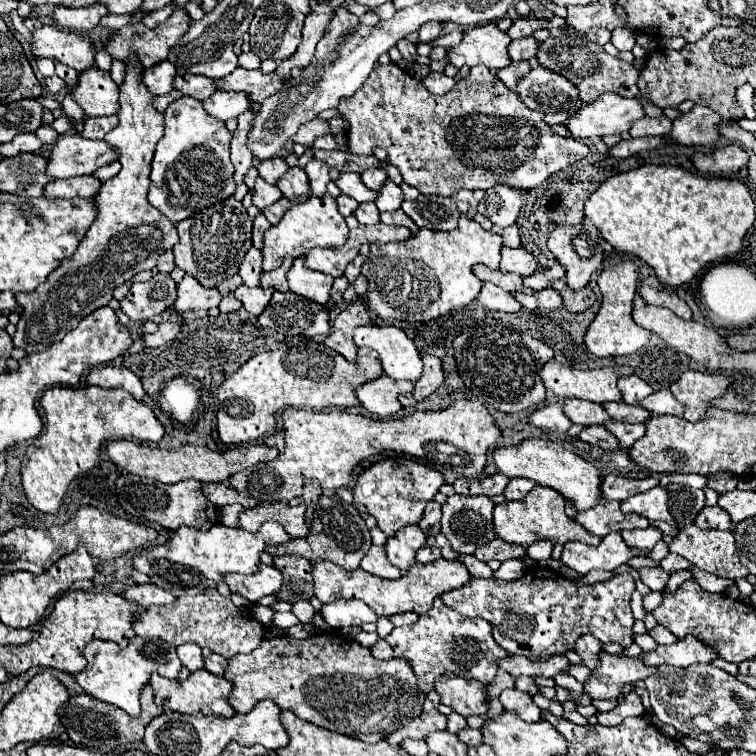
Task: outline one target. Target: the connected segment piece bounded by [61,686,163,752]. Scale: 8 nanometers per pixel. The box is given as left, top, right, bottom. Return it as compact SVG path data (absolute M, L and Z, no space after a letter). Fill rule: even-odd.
M145 686L145 690L141 692L141 716L137 716L137 718L125 714L117 706L109 706L83 692L79 696L71 696L69 702L65 702L65 706L61 706L61 724L67 728L69 738L77 746L83 746L89 750L99 750L99 752L115 752L127 744L141 742L147 724L161 714L163 714L163 710L155 704L155 694L153 694L151 686Z

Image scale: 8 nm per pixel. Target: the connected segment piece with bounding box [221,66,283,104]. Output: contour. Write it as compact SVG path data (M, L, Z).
M237 66L229 76L221 78L221 90L237 90L251 94L255 104L261 104L269 94L275 94L277 88L283 86L283 78L277 72L263 74L257 70L245 70Z

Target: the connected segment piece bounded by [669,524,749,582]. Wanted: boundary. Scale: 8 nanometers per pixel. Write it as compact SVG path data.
M697 524L685 526L679 530L679 536L675 536L669 550L683 556L685 560L689 560L691 566L707 570L707 572L721 576L721 578L729 578L733 582L737 578L747 578L747 574L749 574L749 570L745 570L745 566L741 566L741 562L739 562L739 556L735 552L735 538L733 538L731 530L725 530L725 532L709 530L709 532L705 532Z

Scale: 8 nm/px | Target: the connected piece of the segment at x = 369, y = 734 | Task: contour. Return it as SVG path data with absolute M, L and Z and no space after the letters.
M313 632L303 640L285 634L269 638L253 652L229 658L225 678L233 682L229 702L241 714L269 698L301 720L369 744L385 740L417 718L425 700L405 658L377 660L369 648L331 632Z

